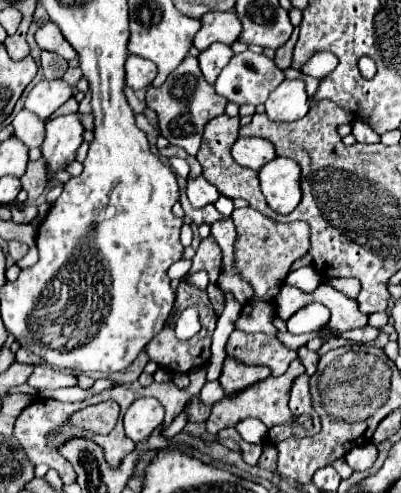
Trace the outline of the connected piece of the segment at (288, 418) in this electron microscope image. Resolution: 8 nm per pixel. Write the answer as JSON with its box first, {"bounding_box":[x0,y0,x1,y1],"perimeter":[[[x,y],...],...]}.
{"bounding_box":[208,358,304,434],"perimeter":[[[296,358],[290,366],[288,366],[288,372],[284,372],[284,376],[270,376],[266,380],[262,380],[260,384],[254,384],[252,388],[240,392],[240,396],[234,396],[234,398],[224,398],[220,402],[216,402],[212,406],[212,416],[208,418],[208,434],[218,434],[220,430],[224,428],[230,428],[230,426],[236,426],[238,422],[242,422],[244,418],[258,418],[262,420],[268,428],[276,426],[276,424],[294,424],[294,416],[288,408],[288,392],[290,392],[290,386],[294,382],[296,376],[300,376],[304,372],[304,366],[300,364],[300,360]]]}

